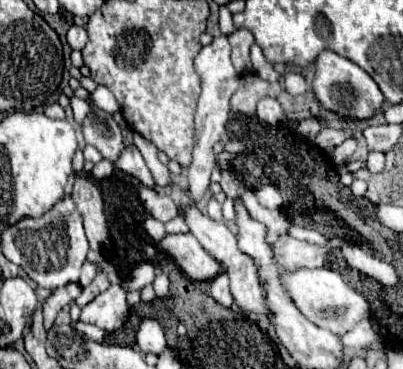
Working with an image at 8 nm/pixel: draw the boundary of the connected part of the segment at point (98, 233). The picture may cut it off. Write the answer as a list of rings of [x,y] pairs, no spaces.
[[[76,177],[72,197],[76,201],[78,211],[84,217],[84,229],[90,241],[90,249],[100,251],[100,245],[108,239],[108,221],[102,209],[104,203],[102,203],[100,189],[90,179]]]

